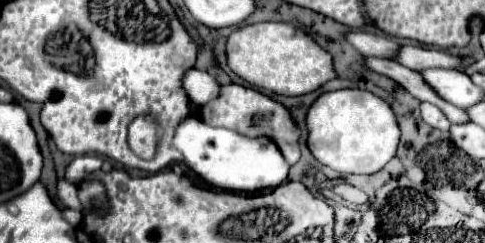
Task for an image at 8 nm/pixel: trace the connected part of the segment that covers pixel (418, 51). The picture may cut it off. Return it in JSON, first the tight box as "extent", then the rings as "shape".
{"extent":[396,47,468,71],"shape":[[[402,47],[396,55],[396,61],[410,69],[422,71],[422,69],[458,69],[466,71],[468,65],[462,61],[462,57],[452,55],[448,51],[438,49],[422,49],[422,47]]]}

